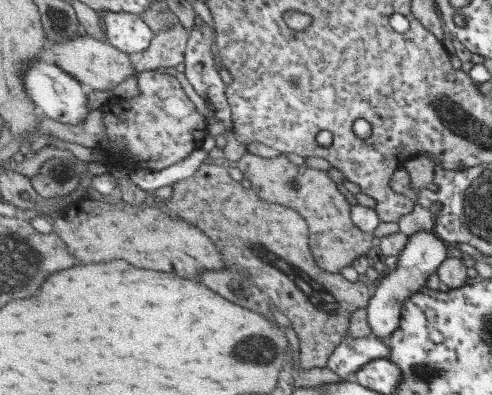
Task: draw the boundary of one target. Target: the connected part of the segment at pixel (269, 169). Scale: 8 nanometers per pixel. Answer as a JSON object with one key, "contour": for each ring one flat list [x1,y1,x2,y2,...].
{"contour":[[246,153,237,161,237,168,244,179,251,181,252,188,266,202,286,205,303,214,311,231,311,247,316,262,328,273,352,265,372,247,373,233,359,229,351,219,353,208,340,193,336,181,322,170,309,168,306,163,290,163,288,155,264,158]]}

